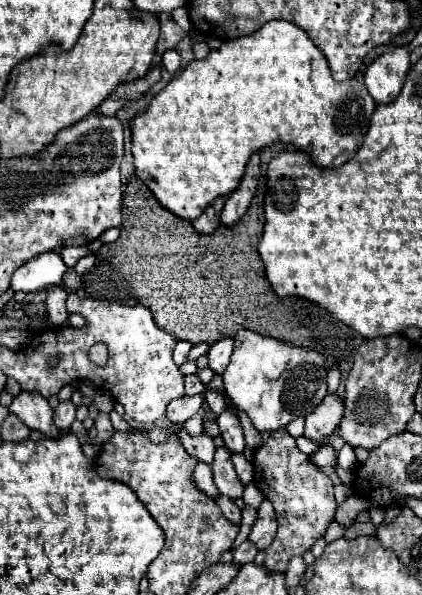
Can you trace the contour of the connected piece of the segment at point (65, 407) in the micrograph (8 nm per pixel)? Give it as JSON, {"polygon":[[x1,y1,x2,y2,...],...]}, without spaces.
{"polygon":[[62,401,54,411,54,425,58,429,70,429,76,417,76,405,72,401]]}

